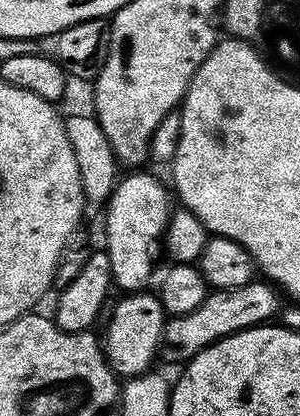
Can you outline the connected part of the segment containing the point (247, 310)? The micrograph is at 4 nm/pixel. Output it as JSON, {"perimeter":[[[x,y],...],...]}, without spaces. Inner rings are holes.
{"perimeter":[[[254,280],[230,290],[210,289],[199,308],[194,308],[186,314],[172,315],[166,321],[165,330],[161,334],[160,357],[165,357],[169,362],[184,364],[199,352],[203,352],[203,348],[207,348],[212,342],[218,342],[220,338],[226,338],[252,326],[272,323],[283,306],[280,297],[282,298],[282,295],[278,287],[268,280]]]}

